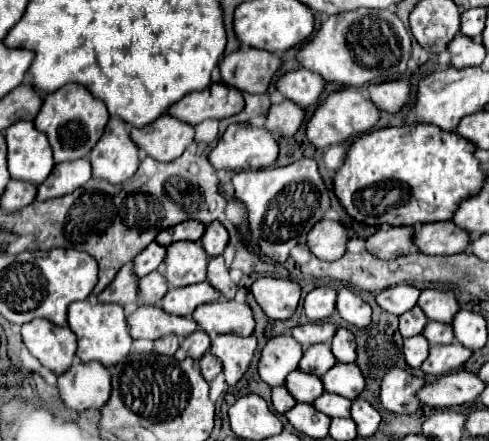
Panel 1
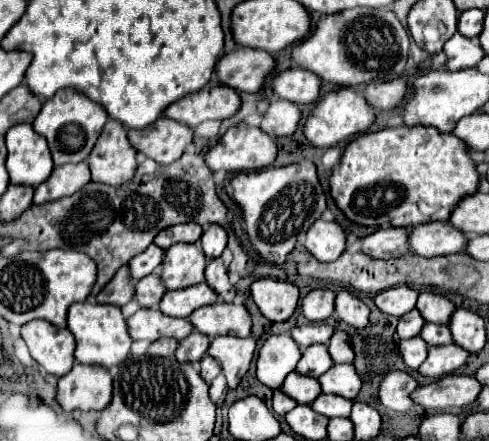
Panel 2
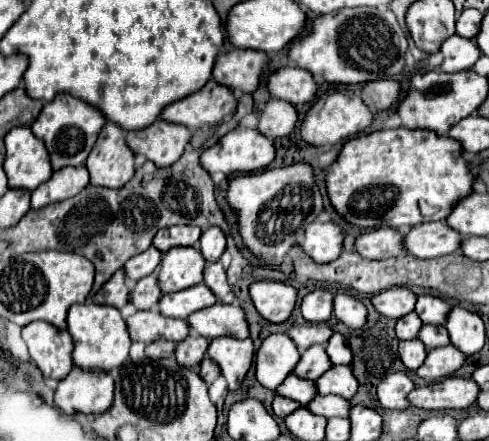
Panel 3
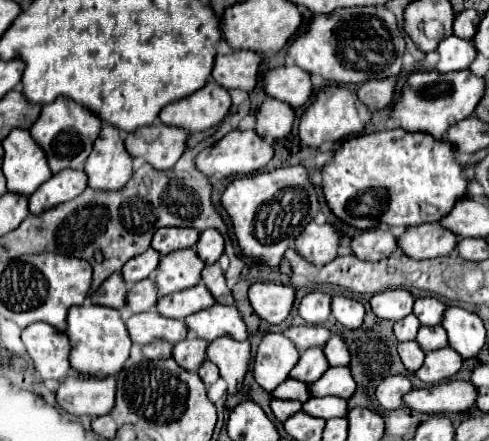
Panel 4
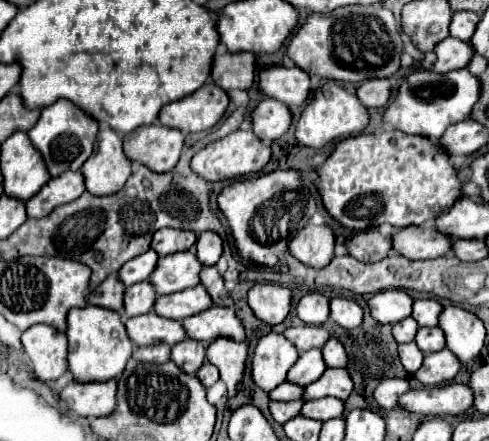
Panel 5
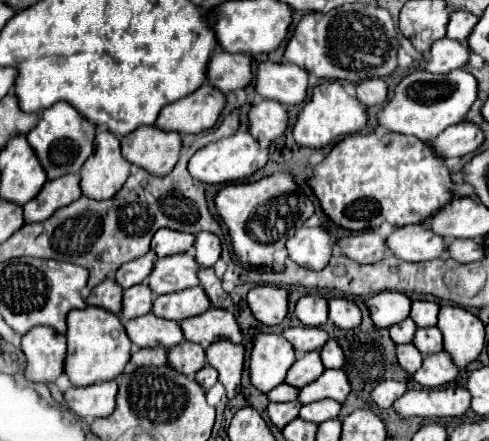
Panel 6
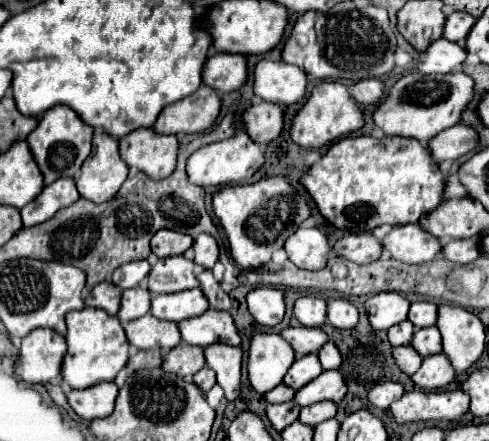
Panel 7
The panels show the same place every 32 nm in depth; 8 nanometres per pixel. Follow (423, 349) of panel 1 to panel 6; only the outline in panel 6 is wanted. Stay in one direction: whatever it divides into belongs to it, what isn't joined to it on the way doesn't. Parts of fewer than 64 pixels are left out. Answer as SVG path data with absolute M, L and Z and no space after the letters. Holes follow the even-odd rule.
M412 342L396 346L396 358L398 358L398 364L402 366L402 370L408 372L410 376L422 366L422 354L416 350L416 346Z

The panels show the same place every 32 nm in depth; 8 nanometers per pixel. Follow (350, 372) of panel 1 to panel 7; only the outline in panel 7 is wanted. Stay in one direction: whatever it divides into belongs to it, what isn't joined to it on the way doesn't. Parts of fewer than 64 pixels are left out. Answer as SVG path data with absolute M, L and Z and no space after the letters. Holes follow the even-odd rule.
M326 370L312 382L308 382L304 388L300 388L294 396L294 402L298 406L310 406L322 400L340 402L346 394L346 382L338 370Z

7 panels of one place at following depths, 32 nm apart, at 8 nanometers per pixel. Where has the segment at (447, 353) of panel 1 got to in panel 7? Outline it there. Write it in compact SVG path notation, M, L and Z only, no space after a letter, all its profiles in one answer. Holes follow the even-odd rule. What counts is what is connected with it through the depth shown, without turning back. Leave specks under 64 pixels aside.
M434 354L424 358L418 372L410 376L410 380L424 390L438 390L450 384L454 378L456 378L456 372L444 354Z

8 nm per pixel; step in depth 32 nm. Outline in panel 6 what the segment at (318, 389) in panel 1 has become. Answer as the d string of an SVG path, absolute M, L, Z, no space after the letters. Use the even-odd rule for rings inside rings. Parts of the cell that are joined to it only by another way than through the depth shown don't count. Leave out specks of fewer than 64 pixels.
M280 384L272 392L268 392L266 396L270 402L290 402L290 400L298 398L298 390L290 384Z

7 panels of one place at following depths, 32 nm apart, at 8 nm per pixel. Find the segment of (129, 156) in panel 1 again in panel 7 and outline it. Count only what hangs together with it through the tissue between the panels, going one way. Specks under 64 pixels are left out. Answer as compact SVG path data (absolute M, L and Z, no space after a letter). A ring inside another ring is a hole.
M96 130L92 140L92 154L80 168L76 188L82 198L102 204L112 200L128 176L128 166L118 154L118 142L112 136Z

